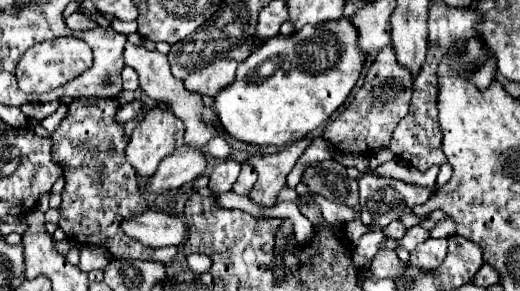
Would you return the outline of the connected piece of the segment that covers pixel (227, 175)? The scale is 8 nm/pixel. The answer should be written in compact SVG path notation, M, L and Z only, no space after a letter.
M226 160L212 170L208 188L218 196L224 192L230 192L234 182L238 180L238 174L240 174L240 164L236 160Z

